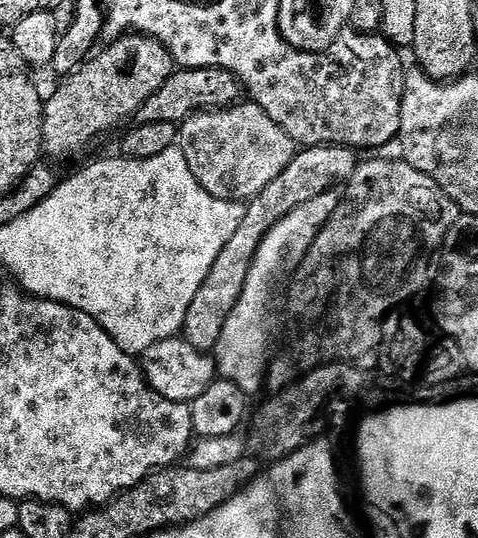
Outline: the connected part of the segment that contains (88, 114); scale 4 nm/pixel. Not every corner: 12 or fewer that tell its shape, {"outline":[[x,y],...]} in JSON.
{"outline":[[125,33],[44,103],[43,150],[80,155],[173,73]]}

